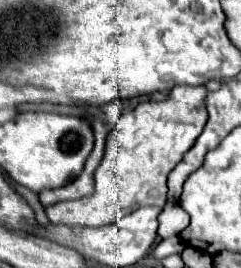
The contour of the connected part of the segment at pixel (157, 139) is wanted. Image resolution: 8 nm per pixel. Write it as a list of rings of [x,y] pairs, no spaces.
[[[177,85],[171,91],[171,97],[165,101],[145,101],[139,103],[133,111],[125,111],[121,115],[119,125],[111,133],[105,149],[105,157],[95,171],[95,191],[81,199],[71,199],[63,203],[55,203],[45,207],[45,215],[53,225],[67,225],[67,227],[103,227],[119,221],[127,213],[133,213],[139,207],[153,205],[163,207],[167,195],[167,175],[175,169],[175,165],[183,159],[183,155],[193,147],[195,139],[201,135],[207,123],[205,111],[205,87],[189,87]]]

